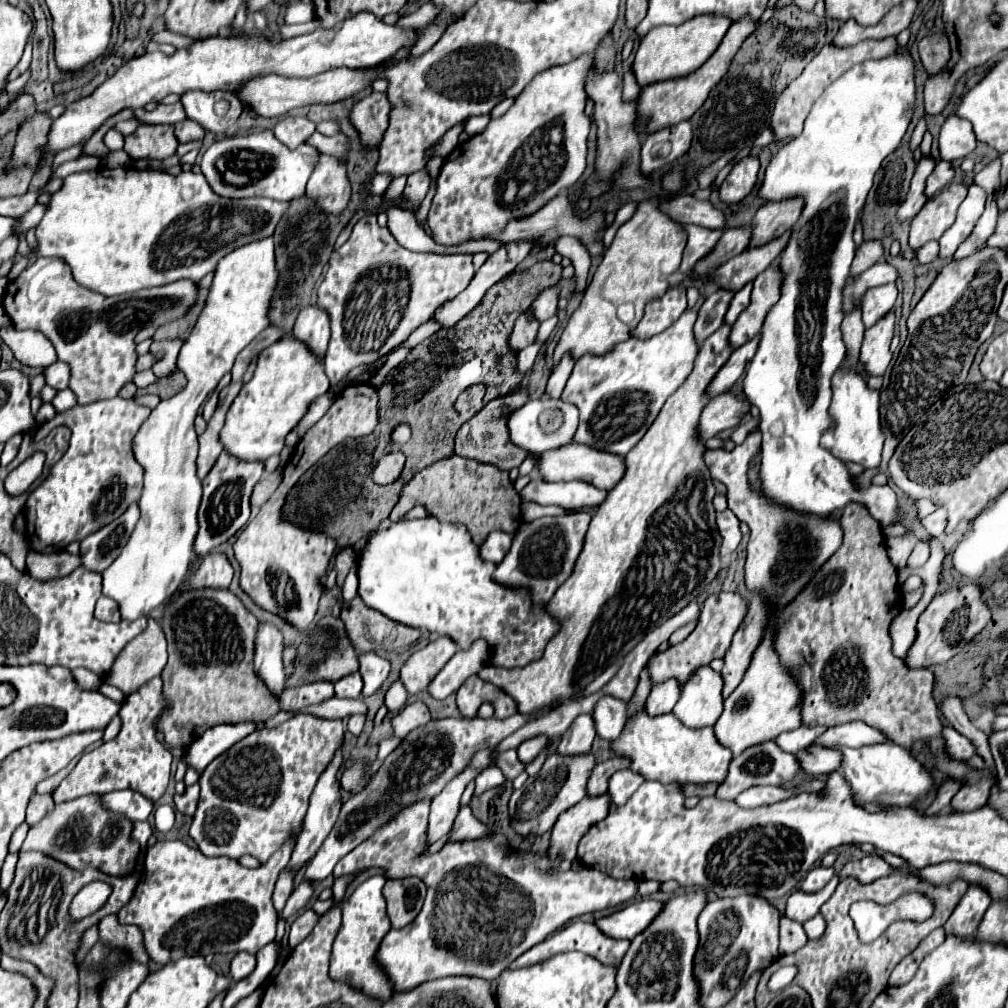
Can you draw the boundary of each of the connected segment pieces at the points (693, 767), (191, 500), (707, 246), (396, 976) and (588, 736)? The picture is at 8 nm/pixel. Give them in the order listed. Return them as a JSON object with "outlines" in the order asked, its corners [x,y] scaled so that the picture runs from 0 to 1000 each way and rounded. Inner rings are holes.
{"outlines":[[[[641,703],[631,705],[617,723],[615,731],[605,737],[611,749],[625,753],[625,763],[635,767],[639,773],[649,773],[655,777],[716,777],[722,767],[722,757],[726,753],[724,745],[712,737],[706,721],[685,723],[669,707],[659,707],[645,711]]],[[[260,237],[246,243],[240,243],[226,251],[222,257],[218,257],[214,265],[214,275],[208,285],[208,293],[204,299],[204,305],[190,326],[187,338],[181,342],[177,352],[177,364],[187,374],[185,386],[181,386],[177,392],[159,398],[159,402],[151,408],[151,412],[145,416],[145,420],[139,424],[139,428],[133,434],[133,453],[137,459],[141,459],[145,471],[143,471],[143,487],[139,495],[139,517],[135,525],[131,527],[125,543],[117,551],[117,555],[101,568],[101,588],[105,592],[111,592],[117,602],[123,616],[135,616],[137,612],[147,612],[149,606],[153,606],[157,600],[161,600],[181,578],[181,574],[187,568],[188,557],[192,553],[190,549],[190,537],[196,527],[196,499],[200,491],[200,481],[194,475],[194,451],[196,451],[196,438],[192,430],[192,414],[196,410],[196,404],[202,400],[202,396],[214,386],[216,378],[230,366],[234,352],[258,330],[266,324],[264,316],[264,303],[270,295],[270,289],[276,279],[276,269],[272,263],[272,237]]],[[[677,223],[677,229],[681,231],[681,247],[679,247],[679,259],[675,263],[675,269],[683,273],[688,261],[708,245],[708,239],[714,237],[716,229],[700,227],[694,223]]],[[[427,795],[403,801],[383,820],[347,844],[331,862],[331,870],[337,870],[355,862],[379,860],[383,870],[415,868],[423,876],[423,898],[415,910],[399,922],[387,922],[373,945],[373,955],[379,957],[393,985],[444,967],[468,967],[490,973],[510,951],[565,912],[633,890],[631,872],[605,872],[589,862],[544,868],[542,864],[554,858],[554,854],[528,846],[516,850],[502,848],[498,844],[498,828],[446,836],[435,846],[419,850],[425,801]],[[486,878],[494,878],[492,888],[486,886]]],[[[575,709],[565,719],[565,723],[558,729],[558,733],[556,733],[554,741],[552,741],[552,747],[563,749],[563,751],[581,749],[581,747],[585,747],[589,731],[591,731],[589,715],[585,713],[585,709]]]]}

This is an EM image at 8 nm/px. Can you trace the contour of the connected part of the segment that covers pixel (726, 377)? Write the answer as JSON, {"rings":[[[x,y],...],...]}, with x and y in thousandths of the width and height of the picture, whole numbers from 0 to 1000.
{"rings":[[[752,334],[742,338],[740,342],[736,342],[734,346],[730,346],[724,356],[716,362],[716,366],[710,370],[710,374],[706,376],[706,380],[702,382],[700,386],[700,392],[704,396],[716,392],[716,390],[722,390],[726,386],[726,382],[734,376],[734,372],[738,370],[740,366],[740,360],[748,354],[750,350],[750,344],[752,344]]]}

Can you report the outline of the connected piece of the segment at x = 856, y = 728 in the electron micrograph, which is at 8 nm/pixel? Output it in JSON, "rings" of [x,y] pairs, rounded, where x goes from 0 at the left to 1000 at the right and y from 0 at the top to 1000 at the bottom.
{"rings":[[[841,715],[835,719],[821,721],[808,739],[829,743],[829,741],[855,741],[855,739],[869,739],[881,735],[871,723],[855,717],[855,715]]]}

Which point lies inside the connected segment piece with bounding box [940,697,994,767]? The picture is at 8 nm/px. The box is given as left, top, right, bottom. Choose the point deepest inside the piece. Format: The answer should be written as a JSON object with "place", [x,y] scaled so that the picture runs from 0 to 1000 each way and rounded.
{"place":[943,700]}

